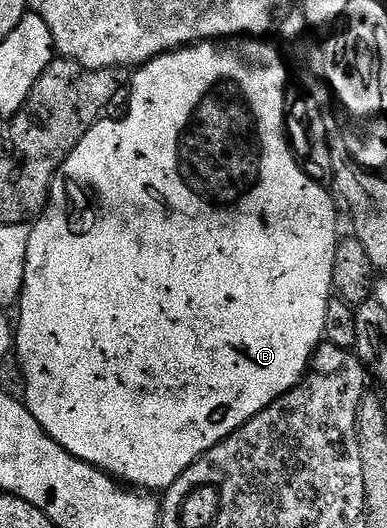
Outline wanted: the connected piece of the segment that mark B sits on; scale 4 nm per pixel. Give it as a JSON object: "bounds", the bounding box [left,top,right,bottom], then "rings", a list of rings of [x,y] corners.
{"bounds":[16,39,340,491],"rings":[[[238,39],[233,43],[199,43],[189,47],[174,50],[173,53],[162,53],[156,59],[152,59],[146,65],[137,70],[134,82],[130,85],[130,110],[126,113],[123,121],[106,121],[99,119],[96,124],[80,139],[80,143],[66,156],[64,164],[58,168],[58,174],[50,184],[50,197],[46,201],[46,207],[41,217],[33,222],[30,238],[28,239],[28,259],[24,267],[24,287],[22,299],[16,306],[16,357],[22,364],[22,377],[26,380],[26,397],[24,404],[30,410],[30,414],[44,427],[44,431],[64,451],[68,451],[76,459],[84,463],[103,469],[111,477],[138,491],[165,491],[184,475],[192,463],[196,463],[212,447],[216,447],[228,435],[232,435],[248,419],[260,415],[260,411],[267,409],[276,399],[283,397],[288,391],[292,391],[302,382],[306,370],[310,368],[310,360],[314,352],[324,341],[324,315],[328,311],[328,303],[332,299],[334,280],[332,279],[332,267],[336,263],[336,247],[340,240],[338,233],[338,209],[331,190],[325,184],[313,181],[303,171],[290,149],[290,142],[286,140],[286,65],[282,57],[267,42],[262,39]]]}

